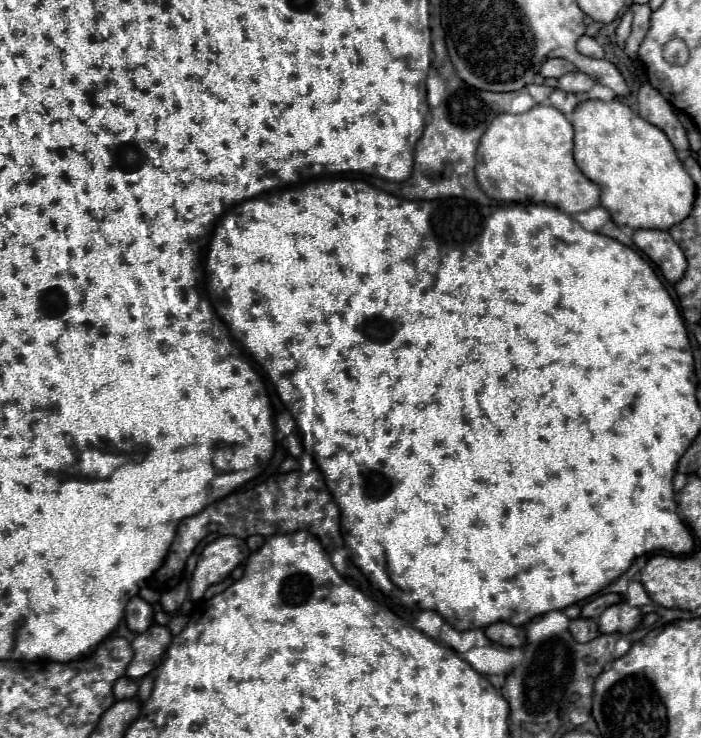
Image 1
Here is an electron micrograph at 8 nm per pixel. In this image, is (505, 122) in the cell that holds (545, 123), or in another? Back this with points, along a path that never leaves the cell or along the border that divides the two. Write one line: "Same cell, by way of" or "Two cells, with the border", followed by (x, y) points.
Same cell, by way of (543, 127), (532, 123)

